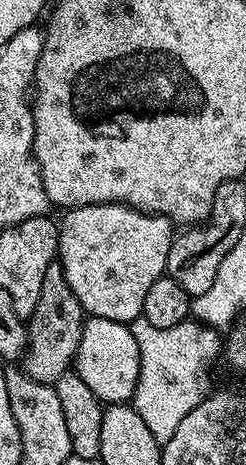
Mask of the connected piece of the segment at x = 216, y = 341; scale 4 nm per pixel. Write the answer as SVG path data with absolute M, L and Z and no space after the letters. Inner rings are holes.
M141 318L130 321L129 325L132 338L136 338L136 346L140 346L140 374L136 382L132 406L140 414L140 418L144 418L148 430L152 430L152 438L156 438L156 442L160 445L167 444L172 434L176 434L176 426L180 426L180 421L191 410L196 410L196 406L204 398L202 376L209 374L210 367L213 366L217 356L219 359L224 340L217 329L199 324L193 318L167 328L152 326L152 322Z

